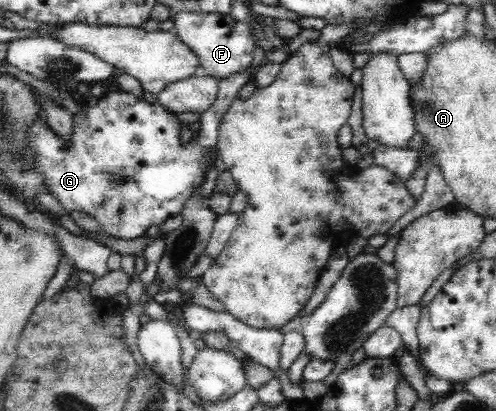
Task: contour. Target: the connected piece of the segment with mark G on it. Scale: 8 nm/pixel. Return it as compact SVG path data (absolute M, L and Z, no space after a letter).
M247 70L244 72L238 72L230 76L226 76L225 79L220 79L218 86L218 94L215 103L207 111L204 111L199 119L199 129L194 131L194 136L191 141L181 145L181 127L183 124L180 122L176 114L171 114L167 111L159 102L147 103L144 99L126 92L126 91L114 91L105 92L97 99L92 100L90 103L80 104L80 109L76 112L77 115L72 115L72 126L71 126L71 137L69 139L61 139L55 131L49 127L49 123L45 119L37 119L31 126L28 127L29 143L27 151L31 152L35 159L35 169L44 175L45 187L48 187L49 195L55 197L64 209L65 214L71 215L73 212L87 213L97 220L100 225L100 229L103 233L117 237L119 239L135 239L138 237L145 236L145 231L152 225L156 228L161 225L173 215L177 215L184 208L185 202L191 199L191 196L195 195L200 187L206 180L207 170L210 170L213 165L213 157L215 157L215 151L218 142L219 126L222 123L222 117L225 116L226 109L234 102L237 98L237 91L241 89L247 82L250 81L249 75L251 73Z

